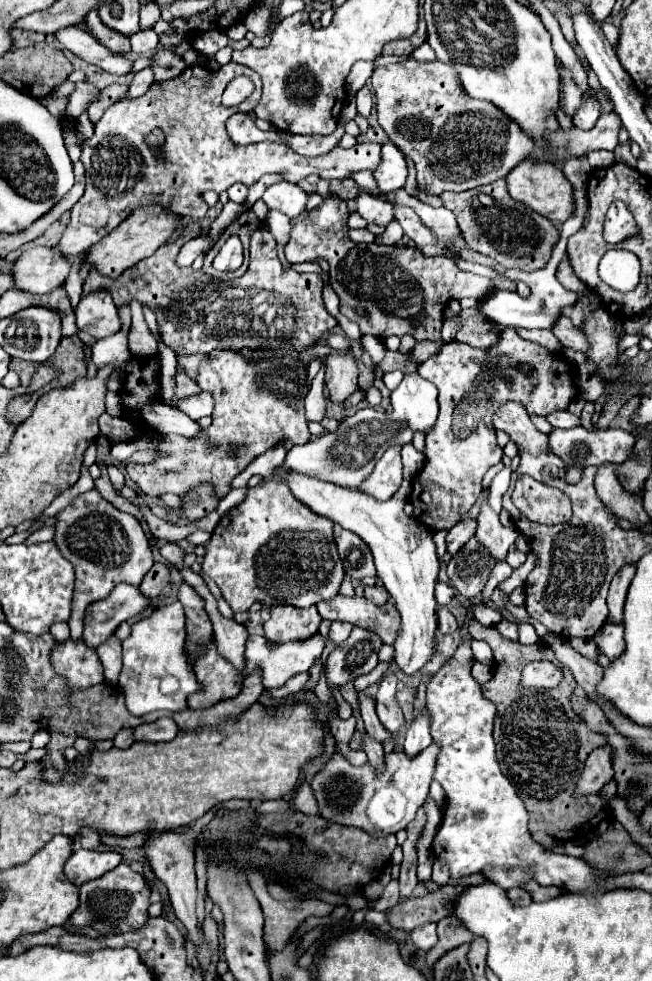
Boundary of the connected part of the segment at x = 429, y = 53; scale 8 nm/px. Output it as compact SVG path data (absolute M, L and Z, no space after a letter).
M424 43L424 45L420 45L416 51L412 51L410 55L408 55L410 59L416 59L416 61L434 61L436 57L434 57L434 51L432 51L432 47L428 45L428 43Z

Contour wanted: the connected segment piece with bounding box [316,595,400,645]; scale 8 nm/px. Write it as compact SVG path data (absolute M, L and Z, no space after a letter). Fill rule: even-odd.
M334 597L330 601L322 601L316 605L318 613L324 619L330 621L348 621L352 625L360 625L364 629L370 629L382 637L384 643L392 645L398 637L400 629L400 617L398 609L392 601L386 605L374 605L372 601L366 601L366 597Z

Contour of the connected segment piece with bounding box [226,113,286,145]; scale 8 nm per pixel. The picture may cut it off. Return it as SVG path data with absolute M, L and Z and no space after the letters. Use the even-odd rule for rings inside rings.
M248 113L232 115L226 123L226 131L228 131L228 137L236 145L250 145L250 143L260 143L260 141L276 141L276 143L286 145L286 141L282 141L282 137L276 131L260 131Z

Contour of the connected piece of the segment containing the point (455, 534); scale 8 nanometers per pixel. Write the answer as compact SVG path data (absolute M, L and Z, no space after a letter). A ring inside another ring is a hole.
M464 519L464 521L460 521L458 525L454 525L454 529L450 529L450 533L448 533L448 553L450 555L456 555L460 549L462 549L462 545L470 539L470 537L474 537L474 533L476 533L476 527L478 527L478 521L476 519Z

